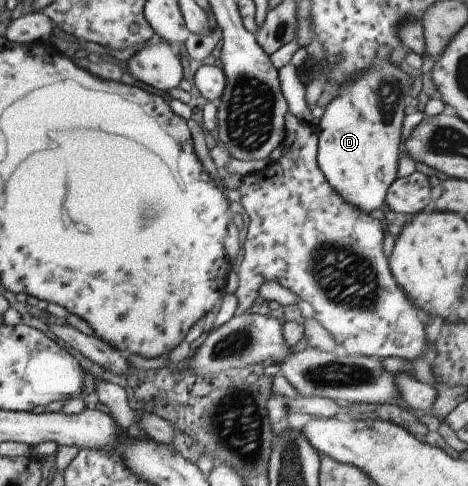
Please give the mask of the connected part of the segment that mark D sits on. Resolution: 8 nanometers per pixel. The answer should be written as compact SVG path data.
M376 57L374 66L369 71L362 73L353 83L346 83L335 89L334 100L326 106L325 113L316 127L319 136L319 169L342 200L367 215L380 210L383 204L386 204L389 188L397 179L405 101L411 93L413 82L409 70L390 64L389 58L381 60Z

